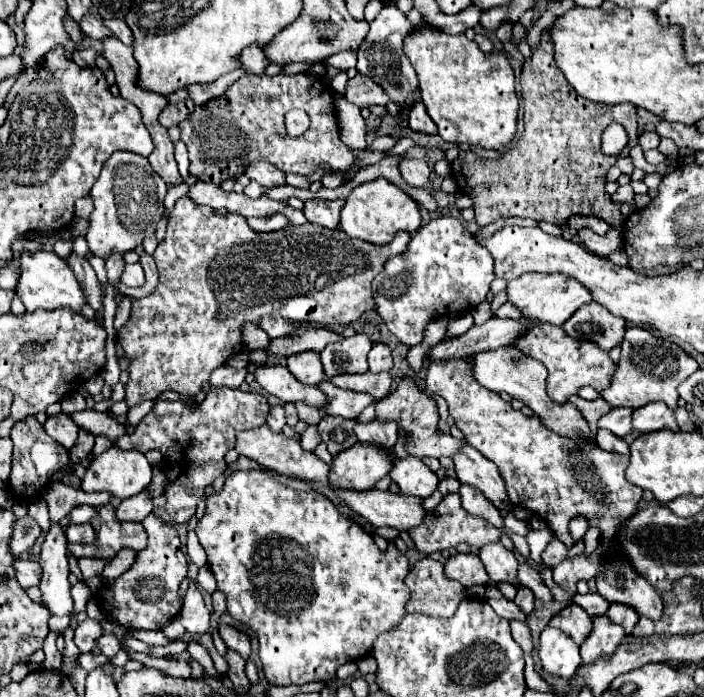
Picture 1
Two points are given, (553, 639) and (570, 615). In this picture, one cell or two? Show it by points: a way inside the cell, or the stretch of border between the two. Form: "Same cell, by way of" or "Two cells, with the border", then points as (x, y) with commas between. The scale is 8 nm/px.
Two cells, with the border (549, 625), (565, 632), (580, 647)

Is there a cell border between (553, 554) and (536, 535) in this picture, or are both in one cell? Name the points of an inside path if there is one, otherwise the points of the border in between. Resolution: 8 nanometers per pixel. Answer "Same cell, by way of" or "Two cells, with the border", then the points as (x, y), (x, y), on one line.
Two cells, with the border (542, 564), (541, 554), (543, 553), (543, 550), (545, 550), (545, 548), (547, 547), (547, 544), (554, 537)

